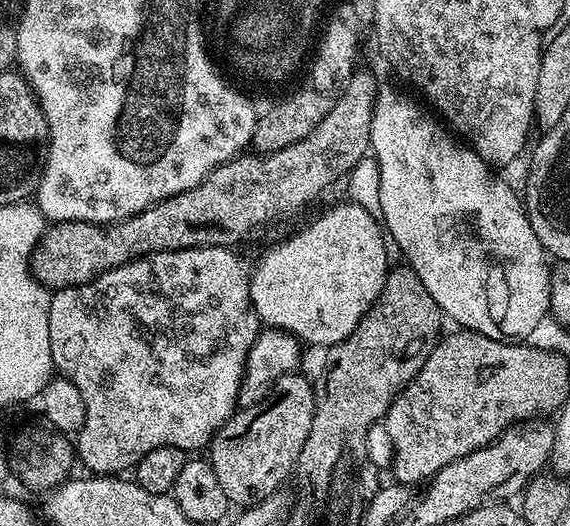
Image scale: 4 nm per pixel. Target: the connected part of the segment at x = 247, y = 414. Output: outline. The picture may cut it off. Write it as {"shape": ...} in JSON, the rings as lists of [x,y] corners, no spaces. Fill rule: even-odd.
{"shape":[[[301,373],[279,377],[265,398],[255,405],[234,411],[232,417],[217,430],[207,448],[207,458],[212,463],[215,477],[219,477],[219,485],[223,485],[223,493],[227,493],[230,504],[237,506],[238,503],[238,508],[241,509],[254,507],[256,503],[262,503],[267,497],[282,490],[285,478],[294,474],[303,441],[307,441],[307,433],[311,433],[311,417],[314,413],[313,385]]]}

